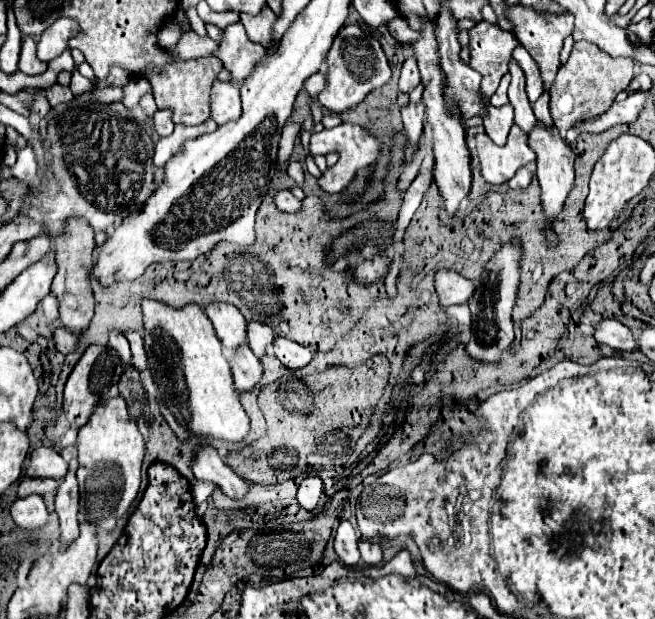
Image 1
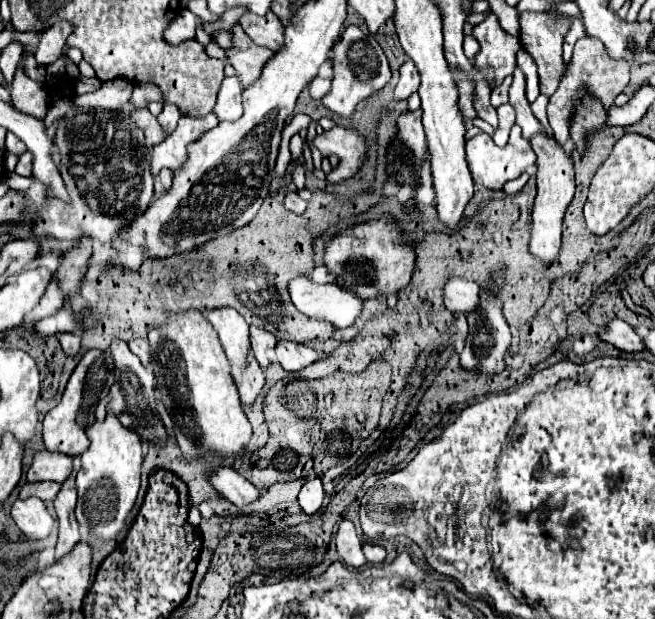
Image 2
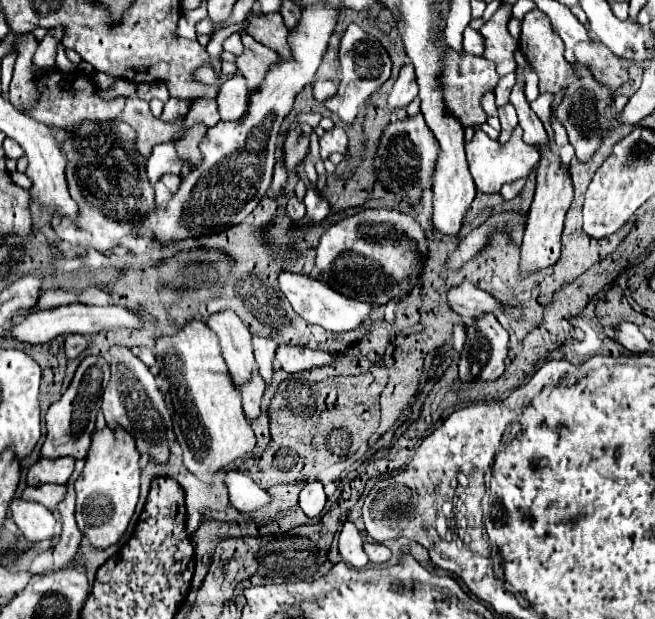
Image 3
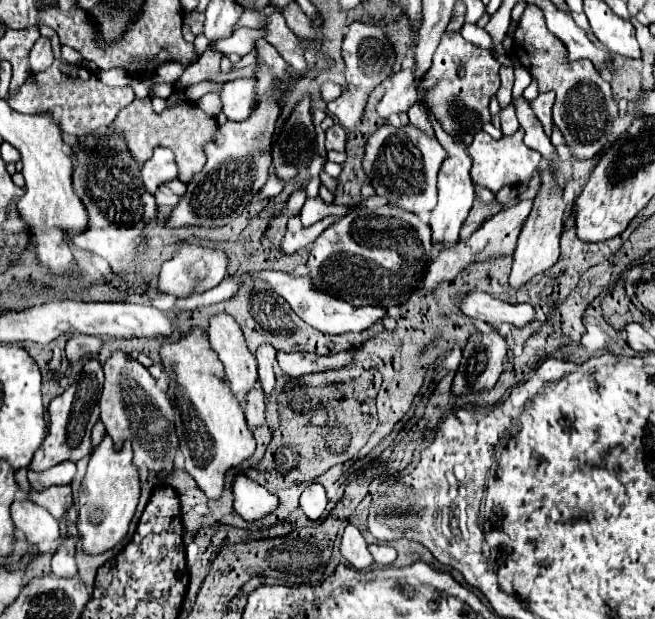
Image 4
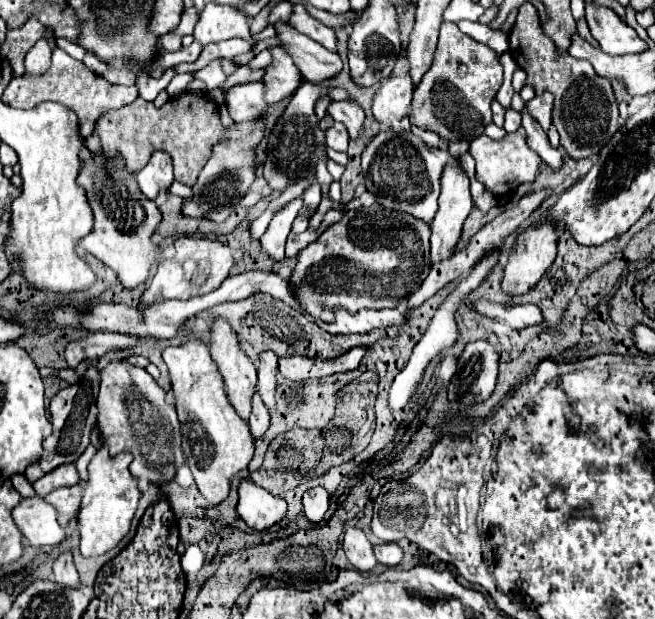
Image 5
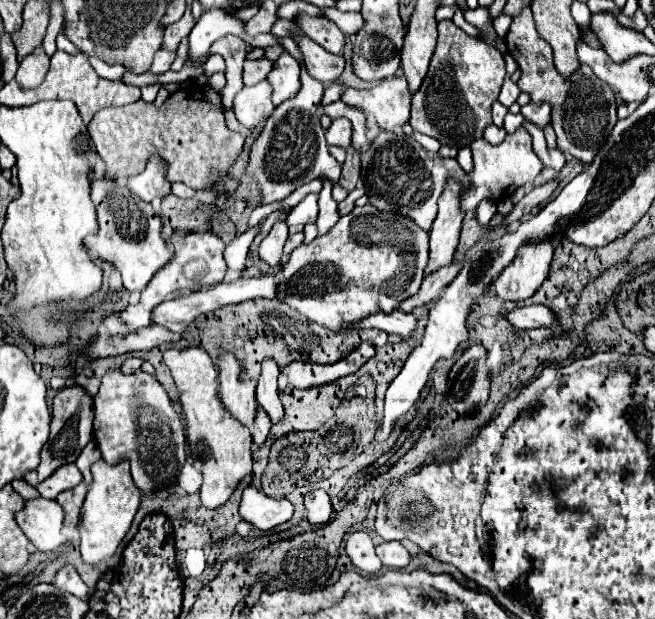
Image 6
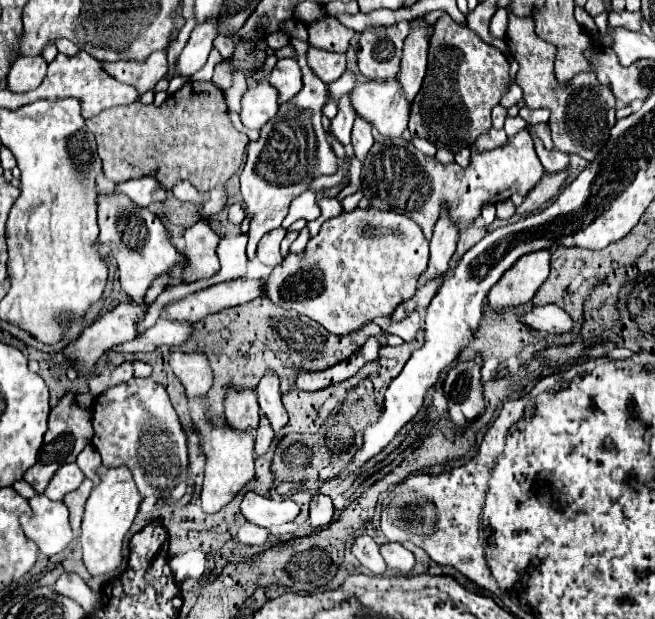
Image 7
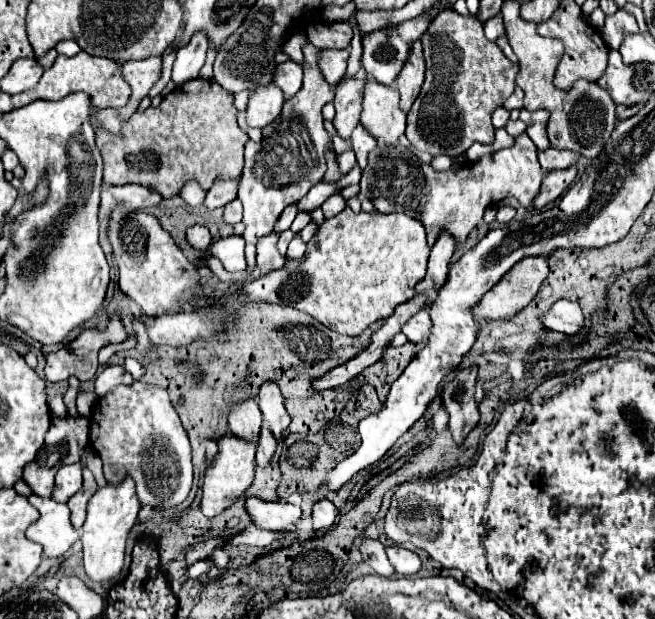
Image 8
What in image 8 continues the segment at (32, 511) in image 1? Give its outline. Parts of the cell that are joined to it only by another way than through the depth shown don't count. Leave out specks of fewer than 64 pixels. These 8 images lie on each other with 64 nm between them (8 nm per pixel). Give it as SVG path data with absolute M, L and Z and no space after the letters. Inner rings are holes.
M32 494L28 500L40 512L40 518L28 526L26 536L42 546L44 556L62 556L80 538L70 524L70 508L52 498L40 498L36 494Z

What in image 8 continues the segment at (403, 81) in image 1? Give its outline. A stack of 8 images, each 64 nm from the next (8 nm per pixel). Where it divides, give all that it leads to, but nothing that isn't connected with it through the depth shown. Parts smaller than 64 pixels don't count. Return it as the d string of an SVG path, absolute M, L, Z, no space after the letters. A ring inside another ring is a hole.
M368 80L362 90L360 122L384 144L396 144L406 130L406 112L398 104L398 90Z

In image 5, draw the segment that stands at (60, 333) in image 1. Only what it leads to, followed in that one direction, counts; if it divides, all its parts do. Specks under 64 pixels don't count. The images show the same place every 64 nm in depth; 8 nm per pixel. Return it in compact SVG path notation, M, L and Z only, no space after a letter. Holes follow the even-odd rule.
M92 332L84 336L82 340L70 342L66 346L66 362L68 368L76 368L82 360L96 360L102 354L110 350L124 350L132 348L136 344L136 336L124 336L124 334L112 334L112 332Z

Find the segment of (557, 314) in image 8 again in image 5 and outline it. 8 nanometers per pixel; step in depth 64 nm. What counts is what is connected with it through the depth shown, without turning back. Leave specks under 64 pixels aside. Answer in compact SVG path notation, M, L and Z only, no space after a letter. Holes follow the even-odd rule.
M478 298L478 300L472 302L472 310L486 316L486 318L490 318L490 320L494 320L494 322L508 324L508 326L512 326L516 330L542 322L542 312L534 304L506 306L506 304L498 304L498 302Z

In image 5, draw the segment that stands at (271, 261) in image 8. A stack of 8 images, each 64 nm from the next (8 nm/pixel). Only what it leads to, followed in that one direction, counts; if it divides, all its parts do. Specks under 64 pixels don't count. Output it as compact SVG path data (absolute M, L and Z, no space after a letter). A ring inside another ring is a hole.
M294 198L292 202L288 202L270 222L268 230L262 234L260 242L262 242L262 248L274 258L274 260L284 260L284 244L286 244L286 238L292 230L292 222L296 220L300 208L302 208L304 200L302 198Z

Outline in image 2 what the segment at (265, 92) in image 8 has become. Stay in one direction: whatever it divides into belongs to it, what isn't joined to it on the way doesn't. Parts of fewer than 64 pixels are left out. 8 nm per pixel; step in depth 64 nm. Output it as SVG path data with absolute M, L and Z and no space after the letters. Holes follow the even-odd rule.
M224 78L218 90L218 100L214 106L214 114L220 122L234 122L242 116L242 84L234 78Z

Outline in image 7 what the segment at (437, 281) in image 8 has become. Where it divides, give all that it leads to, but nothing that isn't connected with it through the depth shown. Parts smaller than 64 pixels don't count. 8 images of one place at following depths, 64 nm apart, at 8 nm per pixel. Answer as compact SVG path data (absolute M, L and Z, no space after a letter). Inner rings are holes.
M442 206L442 214L440 214L440 218L434 226L434 234L430 238L430 262L418 282L426 282L426 280L446 274L450 270L448 264L450 264L452 254L456 252L456 244L458 244L458 228L450 220L448 208Z

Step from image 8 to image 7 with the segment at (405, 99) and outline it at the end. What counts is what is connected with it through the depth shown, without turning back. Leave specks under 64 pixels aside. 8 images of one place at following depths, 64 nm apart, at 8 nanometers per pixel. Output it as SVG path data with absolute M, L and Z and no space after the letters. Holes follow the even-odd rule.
M418 16L410 22L410 36L404 40L404 52L402 52L398 80L402 82L402 88L410 102L418 94L424 74L426 74L430 32L432 32L432 24L428 24L424 20L424 16Z

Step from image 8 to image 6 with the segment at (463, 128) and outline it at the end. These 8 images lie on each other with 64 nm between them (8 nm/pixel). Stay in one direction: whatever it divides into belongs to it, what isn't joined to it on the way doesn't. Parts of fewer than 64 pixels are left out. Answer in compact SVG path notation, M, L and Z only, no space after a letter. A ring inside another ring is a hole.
M452 20L438 22L436 52L420 90L412 96L410 126L442 144L470 146L470 142L482 138L484 128L492 124L490 106L500 94L504 76L506 66L498 48L468 36Z

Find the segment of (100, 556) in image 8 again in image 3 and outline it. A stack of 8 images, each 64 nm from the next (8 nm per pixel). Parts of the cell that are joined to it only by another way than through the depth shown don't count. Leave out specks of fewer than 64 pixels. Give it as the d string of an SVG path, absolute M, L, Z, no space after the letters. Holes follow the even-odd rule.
M104 426L92 432L92 446L86 456L86 466L80 478L76 480L76 522L78 528L82 528L84 536L92 542L92 546L104 550L116 544L126 532L140 494L138 460L140 454L136 450L134 438L126 430L118 426Z

